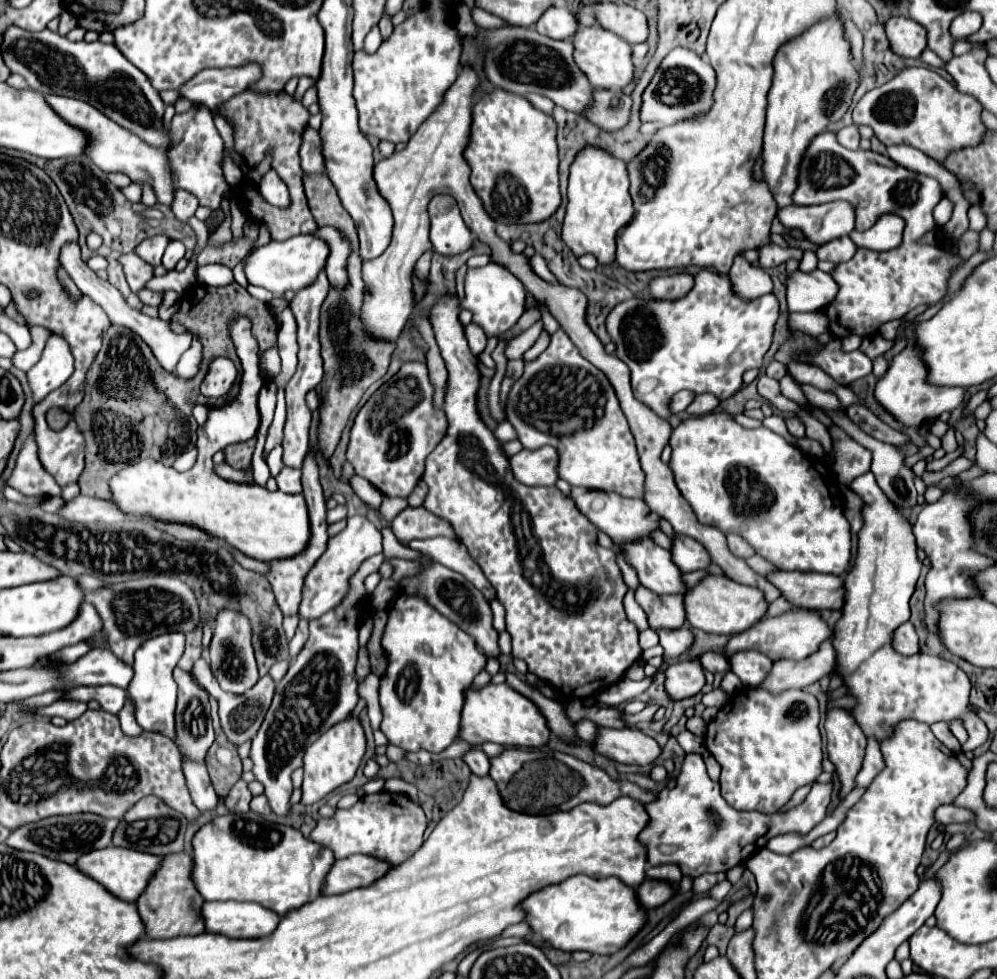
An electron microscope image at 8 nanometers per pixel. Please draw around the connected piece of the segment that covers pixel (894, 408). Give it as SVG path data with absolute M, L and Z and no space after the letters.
M909 342L907 348L893 358L887 374L875 386L875 400L907 428L921 426L923 420L929 418L939 418L945 410L955 410L965 402L965 388L937 388L925 382L927 368L915 350L917 346Z

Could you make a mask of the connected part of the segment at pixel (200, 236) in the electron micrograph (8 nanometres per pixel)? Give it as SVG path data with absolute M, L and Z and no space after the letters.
M191 218L191 220L189 220L189 226L195 230L195 236L197 236L197 252L201 252L201 250L205 248L207 238L209 238L207 226L205 226L205 222L199 222L197 218Z

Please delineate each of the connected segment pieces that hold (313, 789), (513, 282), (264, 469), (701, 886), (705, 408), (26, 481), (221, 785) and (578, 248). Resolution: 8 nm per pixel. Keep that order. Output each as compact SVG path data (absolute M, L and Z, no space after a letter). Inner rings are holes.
M349 716L347 720L329 728L305 752L305 758L303 758L305 776L303 776L303 788L301 788L303 790L301 804L305 804L305 806L315 804L315 802L323 800L329 792L333 792L337 786L349 782L355 776L355 772L363 760L363 754L365 754L365 734L363 734L361 722L357 718Z
M495 262L467 272L465 300L461 302L461 306L471 310L473 324L481 326L489 338L503 336L507 330L511 330L519 322L523 314L523 300L525 300L523 284L519 284L519 280L509 270L497 266Z
M257 446L257 450L255 450L255 454L253 454L253 474L255 474L255 482L257 484L261 484L261 486L265 486L267 480L271 478L271 472L269 472L269 468L267 466L267 462L263 460L263 456L261 456L263 452L261 452L261 448Z
M725 872L719 873L705 873L697 877L693 881L692 892L694 895L699 895L710 890L717 883L725 880L727 878Z
M697 394L695 400L687 406L687 414L703 416L703 414L713 412L717 408L717 404L719 404L719 400L715 396L711 396L711 394Z
M33 436L23 444L23 450L17 458L17 466L9 478L9 486L23 492L25 496L35 496L35 494L59 496L61 494L61 488L39 464L37 446L35 446Z
M215 740L213 746L209 748L207 756L205 756L205 764L207 764L207 770L209 770L209 776L211 776L211 784L217 792L219 798L227 798L227 792L229 788L241 778L241 760L237 758L237 750L225 742L225 740ZM219 752L225 752L225 756L229 760L221 760L217 754Z
M583 148L571 164L567 196L567 216L561 232L563 242L575 252L575 256L593 254L601 264L613 262L615 234L633 218L627 164L623 160L615 160L615 156L607 156L603 148Z

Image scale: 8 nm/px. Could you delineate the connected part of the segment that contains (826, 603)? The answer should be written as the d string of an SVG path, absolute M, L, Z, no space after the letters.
M773 572L767 576L793 606L807 610L841 610L845 588L841 576L817 572Z

